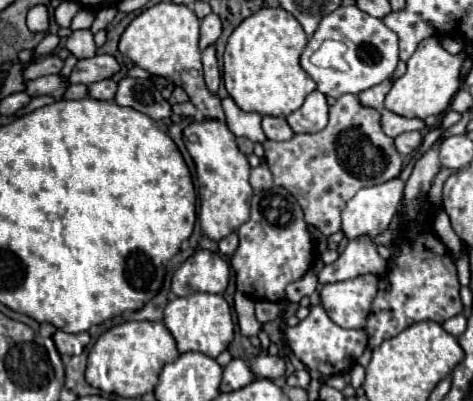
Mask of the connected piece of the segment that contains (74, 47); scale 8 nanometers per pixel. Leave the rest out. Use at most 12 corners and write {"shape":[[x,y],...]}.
{"shape":[[75,30],[65,48],[77,58],[97,54],[91,30]]}

